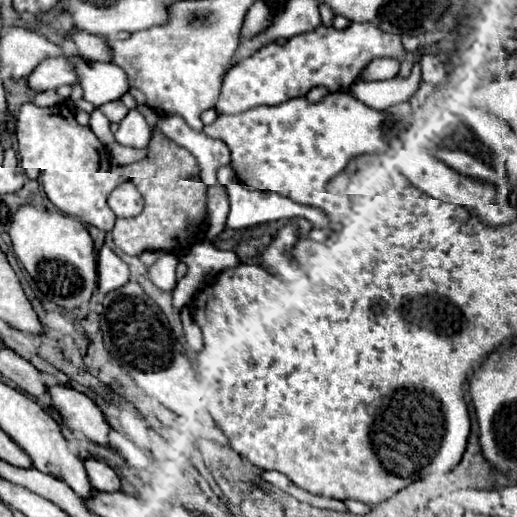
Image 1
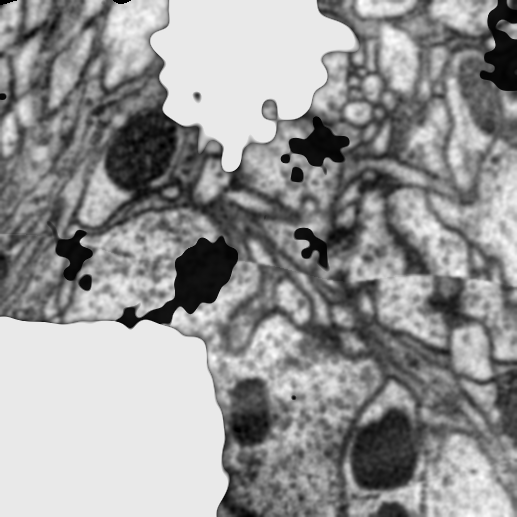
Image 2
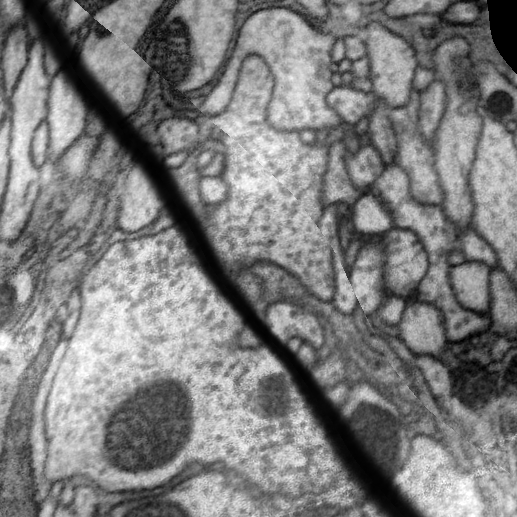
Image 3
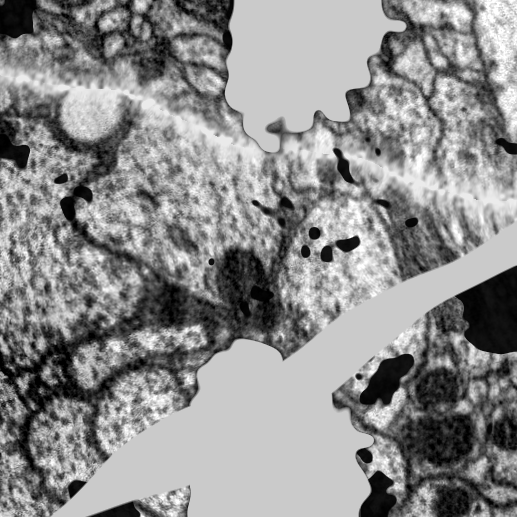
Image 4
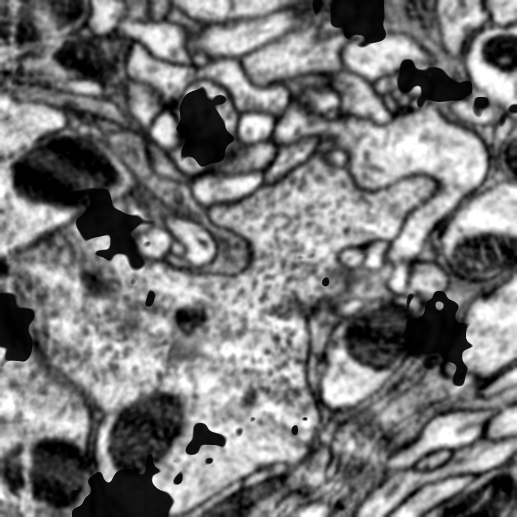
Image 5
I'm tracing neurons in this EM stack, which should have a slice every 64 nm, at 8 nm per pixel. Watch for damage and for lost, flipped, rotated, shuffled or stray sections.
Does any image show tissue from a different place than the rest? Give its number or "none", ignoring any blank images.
4

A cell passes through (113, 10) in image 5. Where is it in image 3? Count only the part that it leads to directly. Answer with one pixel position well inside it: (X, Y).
(499, 348)

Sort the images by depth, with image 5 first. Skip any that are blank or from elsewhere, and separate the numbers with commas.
5, 3, 2, 1

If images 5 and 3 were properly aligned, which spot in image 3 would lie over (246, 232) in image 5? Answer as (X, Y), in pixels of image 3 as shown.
(290, 266)

